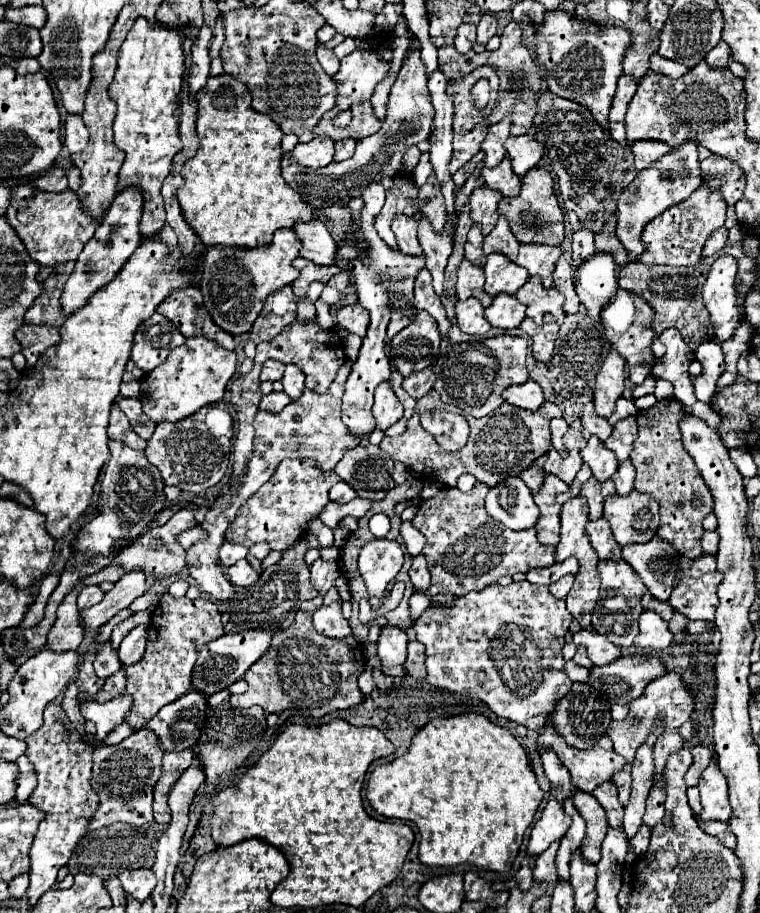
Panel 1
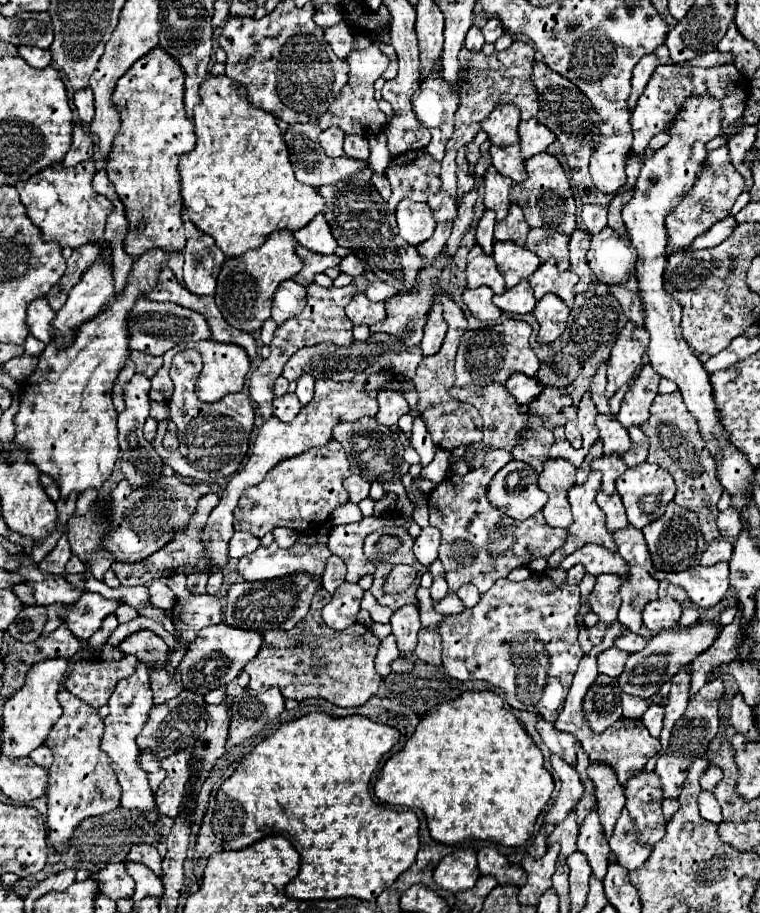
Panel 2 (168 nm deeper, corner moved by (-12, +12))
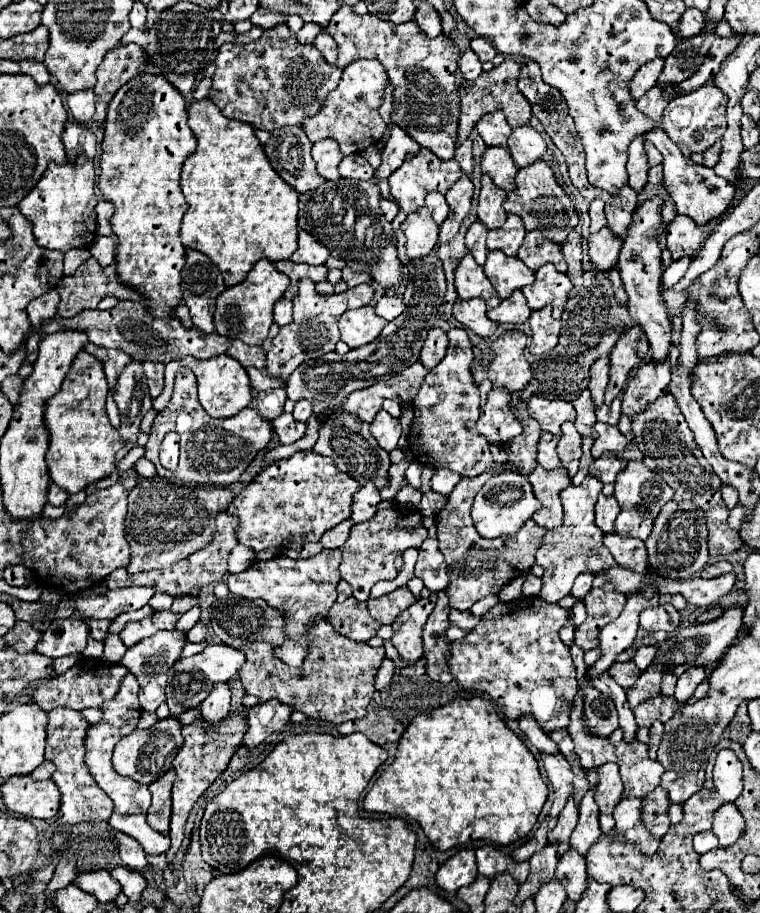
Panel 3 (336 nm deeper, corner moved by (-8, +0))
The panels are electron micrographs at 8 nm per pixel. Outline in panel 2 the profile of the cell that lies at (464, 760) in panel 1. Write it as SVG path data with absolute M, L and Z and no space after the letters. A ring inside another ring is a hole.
M464 692L456 700L430 708L404 748L382 766L374 784L374 796L380 802L420 808L426 814L432 838L450 846L468 838L496 840L504 846L526 844L552 790L554 780L544 768L540 748L494 692Z

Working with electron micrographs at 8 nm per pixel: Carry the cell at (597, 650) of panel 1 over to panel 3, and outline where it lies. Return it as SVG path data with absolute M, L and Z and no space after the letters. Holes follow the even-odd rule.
M640 646L636 652L634 652L634 662L640 670L646 670L650 664L652 664L652 658L656 656L656 646Z

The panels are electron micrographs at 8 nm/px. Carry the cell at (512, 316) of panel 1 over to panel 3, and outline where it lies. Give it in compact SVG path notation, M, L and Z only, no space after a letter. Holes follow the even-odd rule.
M516 290L510 298L502 300L498 308L488 310L488 318L494 322L510 322L510 324L522 324L530 318L532 310L526 304L526 298L522 290Z

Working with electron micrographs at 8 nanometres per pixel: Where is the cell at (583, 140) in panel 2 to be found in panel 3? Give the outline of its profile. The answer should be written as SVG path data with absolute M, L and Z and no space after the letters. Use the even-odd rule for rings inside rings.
M526 58L522 60L522 70L520 70L520 78L518 78L518 88L520 92L528 98L530 106L532 106L532 114L540 120L540 124L544 126L544 132L548 134L548 138L554 142L554 146L564 154L566 158L566 164L568 164L568 172L570 172L570 180L572 184L580 190L580 194L586 198L586 200L596 200L596 198L602 198L604 202L610 202L612 196L608 192L602 192L602 190L596 190L594 186L590 186L588 178L586 178L586 168L584 168L584 150L582 150L582 142L580 142L580 136L574 128L574 120L568 112L568 104L564 102L564 96L560 94L560 90L548 86L542 82L542 74L540 74L540 66Z

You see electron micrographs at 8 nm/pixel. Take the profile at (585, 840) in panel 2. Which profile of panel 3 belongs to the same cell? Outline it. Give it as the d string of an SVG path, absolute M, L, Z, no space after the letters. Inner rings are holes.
M588 770L588 782L592 782L592 790L582 798L580 804L580 820L570 836L570 848L578 854L586 856L586 852L598 842L602 836L600 824L598 824L598 806L594 802L594 786L596 786L596 770Z

